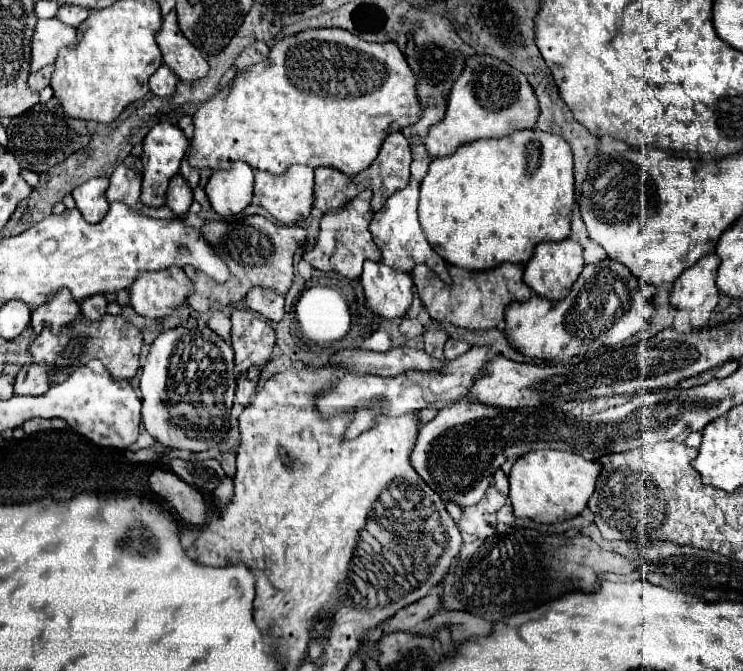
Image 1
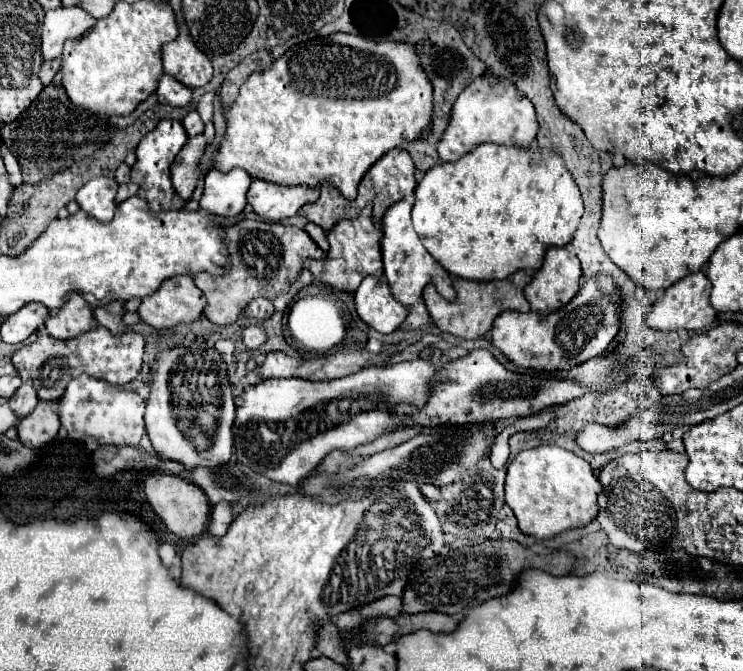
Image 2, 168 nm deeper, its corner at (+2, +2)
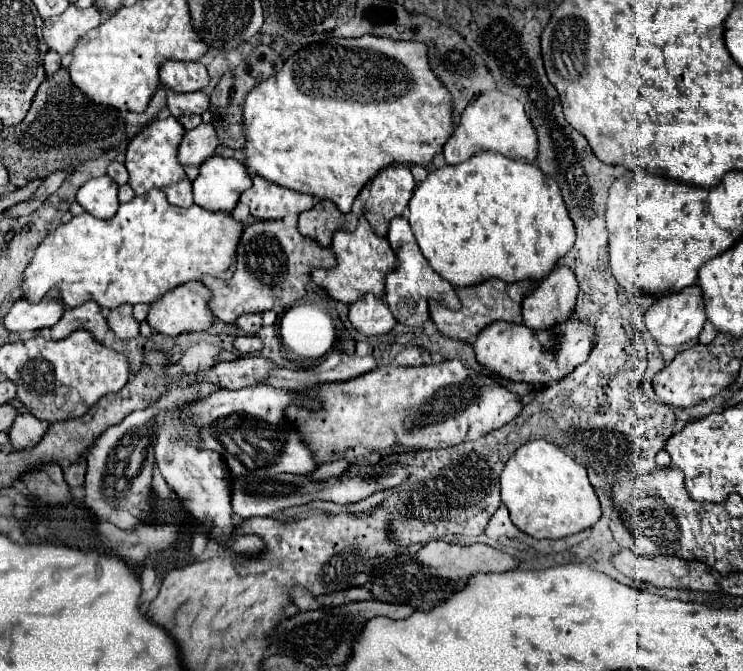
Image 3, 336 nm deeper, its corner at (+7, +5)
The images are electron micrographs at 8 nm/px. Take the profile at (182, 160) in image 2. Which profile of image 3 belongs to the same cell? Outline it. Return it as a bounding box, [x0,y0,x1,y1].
[179,123,219,167]

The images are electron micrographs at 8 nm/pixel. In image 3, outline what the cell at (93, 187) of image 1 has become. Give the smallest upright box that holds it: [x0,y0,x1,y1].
[77,175,119,219]

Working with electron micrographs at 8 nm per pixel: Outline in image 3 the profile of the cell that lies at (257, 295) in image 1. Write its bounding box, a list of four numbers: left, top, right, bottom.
[235,313,263,335]

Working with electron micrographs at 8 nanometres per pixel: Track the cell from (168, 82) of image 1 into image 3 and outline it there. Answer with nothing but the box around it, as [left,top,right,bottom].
[167,89,209,117]

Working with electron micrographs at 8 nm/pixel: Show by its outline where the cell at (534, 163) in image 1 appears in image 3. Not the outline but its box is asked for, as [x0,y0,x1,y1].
[409,151,575,287]

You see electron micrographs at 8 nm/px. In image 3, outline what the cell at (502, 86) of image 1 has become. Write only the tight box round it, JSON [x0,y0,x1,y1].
[443,91,537,165]

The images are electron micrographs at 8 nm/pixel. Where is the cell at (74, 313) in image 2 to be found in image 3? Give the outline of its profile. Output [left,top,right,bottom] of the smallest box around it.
[51,301,111,343]

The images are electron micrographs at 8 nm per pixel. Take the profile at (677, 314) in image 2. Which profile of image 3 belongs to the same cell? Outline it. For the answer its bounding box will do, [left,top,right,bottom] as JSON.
[645,285,707,345]

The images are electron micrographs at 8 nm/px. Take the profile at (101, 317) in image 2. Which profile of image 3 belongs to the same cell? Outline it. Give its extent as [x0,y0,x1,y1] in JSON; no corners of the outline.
[107,305,139,339]

